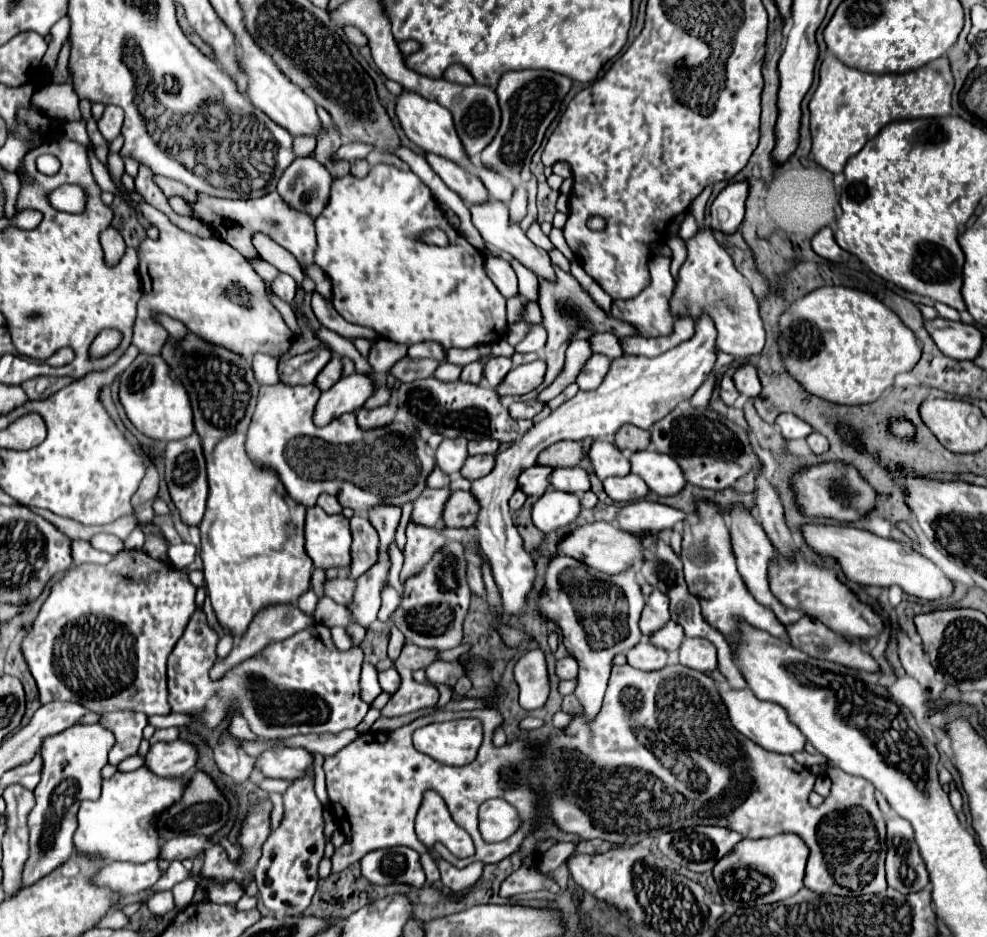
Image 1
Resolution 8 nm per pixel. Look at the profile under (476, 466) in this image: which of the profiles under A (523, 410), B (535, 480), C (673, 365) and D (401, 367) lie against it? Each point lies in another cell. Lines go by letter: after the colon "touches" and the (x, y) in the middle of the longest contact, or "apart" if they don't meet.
A: apart
B: apart
C: touches (489, 472)
D: apart

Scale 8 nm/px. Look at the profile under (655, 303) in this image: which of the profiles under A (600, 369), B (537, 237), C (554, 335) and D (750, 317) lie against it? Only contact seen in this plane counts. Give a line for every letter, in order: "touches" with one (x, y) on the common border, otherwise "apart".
A: apart
B: apart
C: touches (626, 322)
D: touches (669, 300)

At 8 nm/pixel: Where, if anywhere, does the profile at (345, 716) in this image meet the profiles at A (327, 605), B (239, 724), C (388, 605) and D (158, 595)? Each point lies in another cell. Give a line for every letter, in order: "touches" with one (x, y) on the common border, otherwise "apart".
A: touches (323, 624)
B: touches (247, 723)
C: apart
D: touches (169, 656)

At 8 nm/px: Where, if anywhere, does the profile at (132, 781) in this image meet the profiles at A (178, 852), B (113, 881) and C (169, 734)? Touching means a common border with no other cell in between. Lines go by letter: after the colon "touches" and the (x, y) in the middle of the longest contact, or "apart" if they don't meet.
A: touches (161, 850)
B: touches (133, 862)
C: apart

